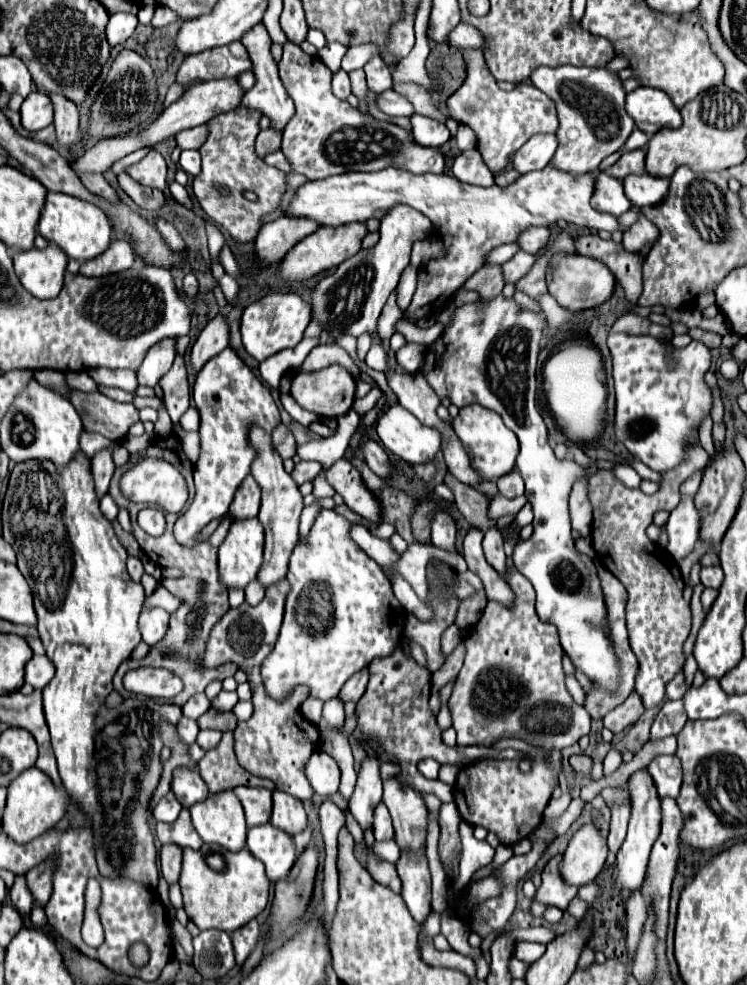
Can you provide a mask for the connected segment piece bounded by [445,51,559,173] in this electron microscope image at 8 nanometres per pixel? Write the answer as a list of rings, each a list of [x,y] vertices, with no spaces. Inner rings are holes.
[[[463,51],[463,59],[467,65],[467,79],[463,85],[445,101],[449,117],[461,125],[467,125],[477,135],[477,151],[481,153],[483,161],[489,165],[491,171],[503,173],[515,151],[533,135],[557,131],[557,113],[555,103],[539,91],[533,83],[525,81],[519,83],[513,91],[503,91],[497,87],[495,77],[485,65],[483,53],[479,51]],[[473,107],[473,113],[467,111]]]

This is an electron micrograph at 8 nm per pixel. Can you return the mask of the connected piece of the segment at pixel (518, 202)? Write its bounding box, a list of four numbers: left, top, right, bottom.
[285,165,619,323]

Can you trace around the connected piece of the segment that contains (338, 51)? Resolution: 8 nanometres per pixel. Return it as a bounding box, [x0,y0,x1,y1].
[317,43,347,72]

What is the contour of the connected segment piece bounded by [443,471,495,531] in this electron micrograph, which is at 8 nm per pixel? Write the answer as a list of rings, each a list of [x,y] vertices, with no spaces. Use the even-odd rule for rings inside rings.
[[[447,471],[447,475],[445,475],[443,483],[453,491],[453,495],[455,495],[455,505],[457,505],[457,509],[461,511],[461,515],[471,523],[471,527],[479,527],[479,529],[487,531],[489,527],[495,525],[495,521],[491,521],[491,519],[487,517],[489,501],[487,501],[477,489],[459,483],[449,471]]]

